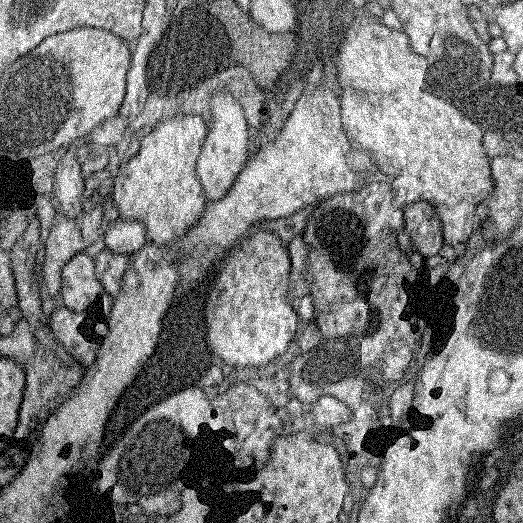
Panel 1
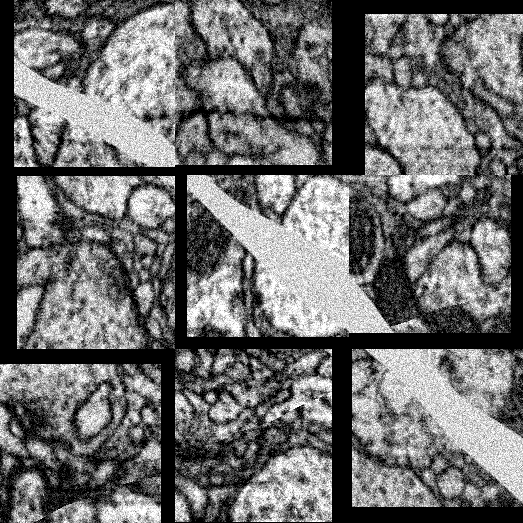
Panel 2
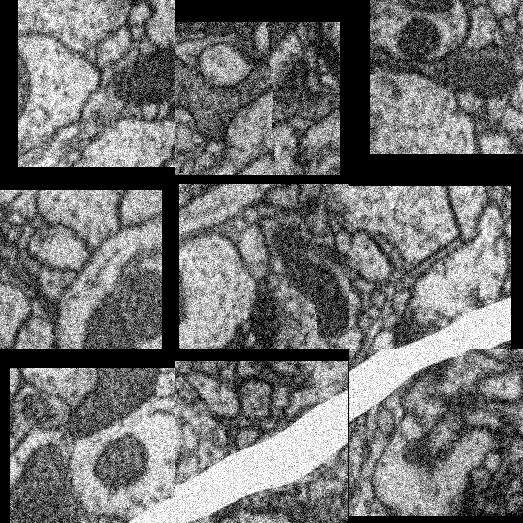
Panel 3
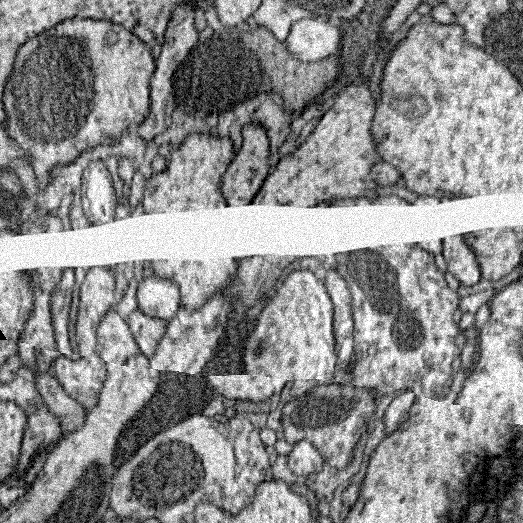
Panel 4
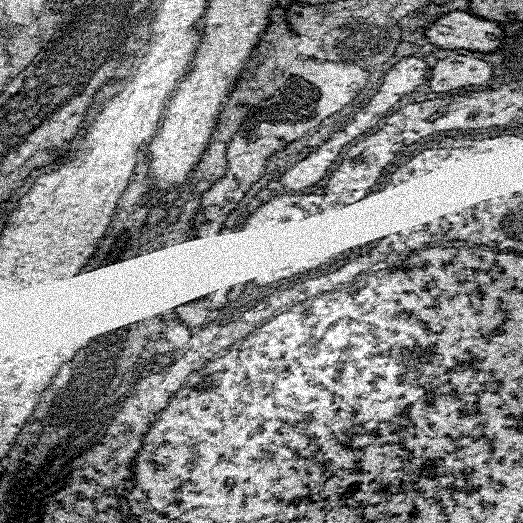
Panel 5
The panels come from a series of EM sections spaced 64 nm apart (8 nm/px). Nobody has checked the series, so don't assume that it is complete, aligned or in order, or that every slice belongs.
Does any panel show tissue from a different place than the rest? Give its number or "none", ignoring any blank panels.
5

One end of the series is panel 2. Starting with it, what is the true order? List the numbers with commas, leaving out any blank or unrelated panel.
2, 3, 4, 1

